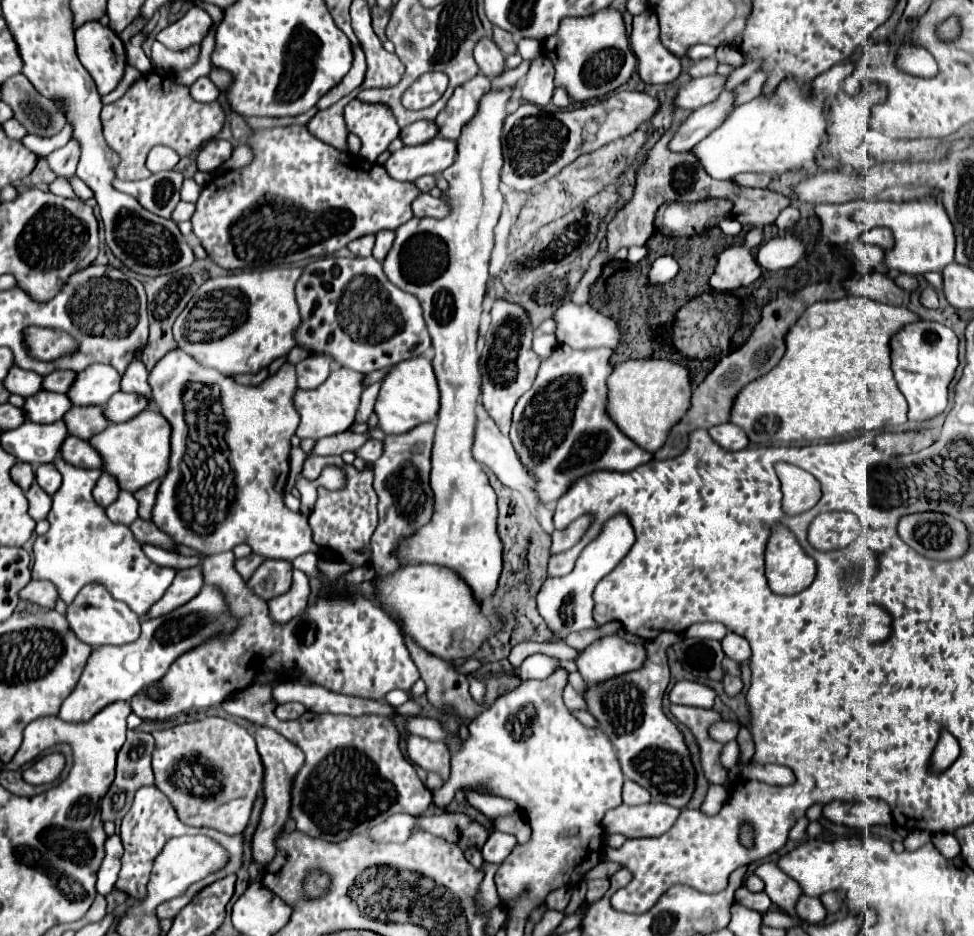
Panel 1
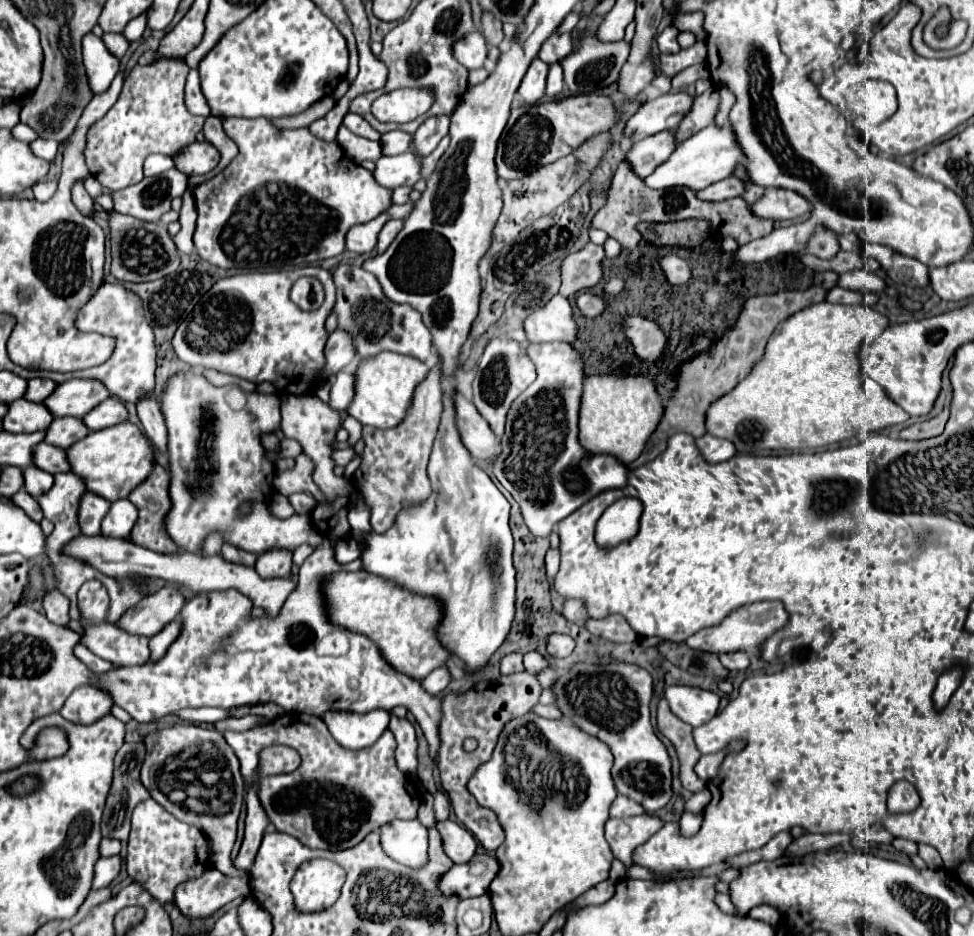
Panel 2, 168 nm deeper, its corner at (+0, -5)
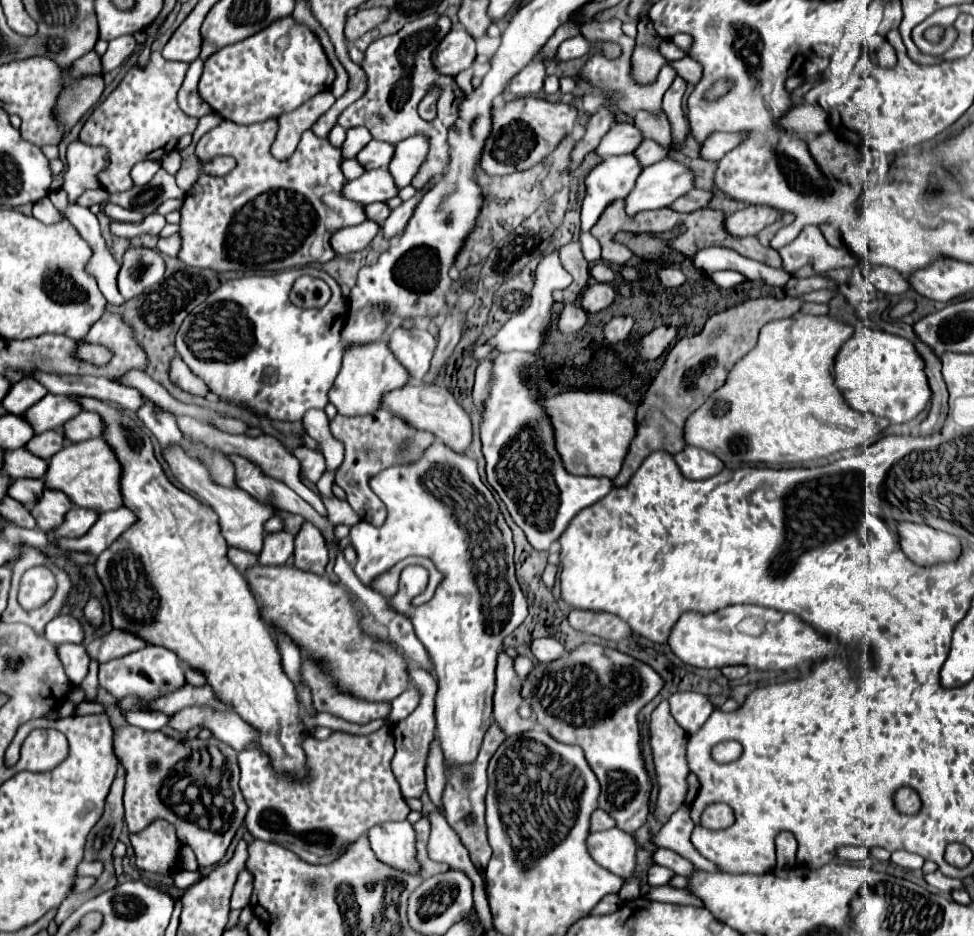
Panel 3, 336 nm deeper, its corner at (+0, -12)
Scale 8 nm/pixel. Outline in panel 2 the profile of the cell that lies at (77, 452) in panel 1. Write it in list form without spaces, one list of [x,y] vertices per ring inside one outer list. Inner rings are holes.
[[[42,443],[34,449],[34,465],[56,475],[56,473],[66,473],[70,471],[70,463],[68,463],[68,455],[64,449],[58,449],[54,445]]]

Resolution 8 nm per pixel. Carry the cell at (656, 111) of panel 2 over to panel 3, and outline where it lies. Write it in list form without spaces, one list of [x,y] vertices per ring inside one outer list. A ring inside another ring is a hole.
[[[614,124],[610,128],[610,132],[604,136],[604,140],[598,144],[598,148],[594,150],[594,154],[598,154],[600,158],[606,156],[620,156],[620,154],[630,154],[634,152],[634,148],[642,142],[640,132],[634,124]]]

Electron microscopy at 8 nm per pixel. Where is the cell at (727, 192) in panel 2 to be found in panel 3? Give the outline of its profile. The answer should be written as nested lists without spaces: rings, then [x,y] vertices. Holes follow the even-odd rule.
[[[690,190],[688,194],[684,194],[684,196],[680,196],[678,200],[674,200],[674,202],[670,204],[670,208],[674,208],[674,212],[692,212],[692,210],[704,208],[710,198],[712,198],[712,192]]]

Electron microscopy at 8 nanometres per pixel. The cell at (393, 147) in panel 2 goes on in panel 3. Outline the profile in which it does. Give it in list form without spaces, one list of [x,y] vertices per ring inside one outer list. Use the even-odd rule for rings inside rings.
[[[370,140],[356,156],[356,160],[364,166],[364,170],[374,168],[386,168],[390,164],[390,158],[394,154],[394,146],[378,140]]]

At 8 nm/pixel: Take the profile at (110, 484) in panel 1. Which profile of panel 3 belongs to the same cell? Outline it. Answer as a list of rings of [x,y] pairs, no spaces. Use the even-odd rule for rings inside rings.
[[[72,506],[70,512],[66,514],[66,520],[50,532],[50,538],[54,540],[54,544],[58,538],[80,538],[94,526],[96,520],[98,520],[98,514],[94,510]]]

